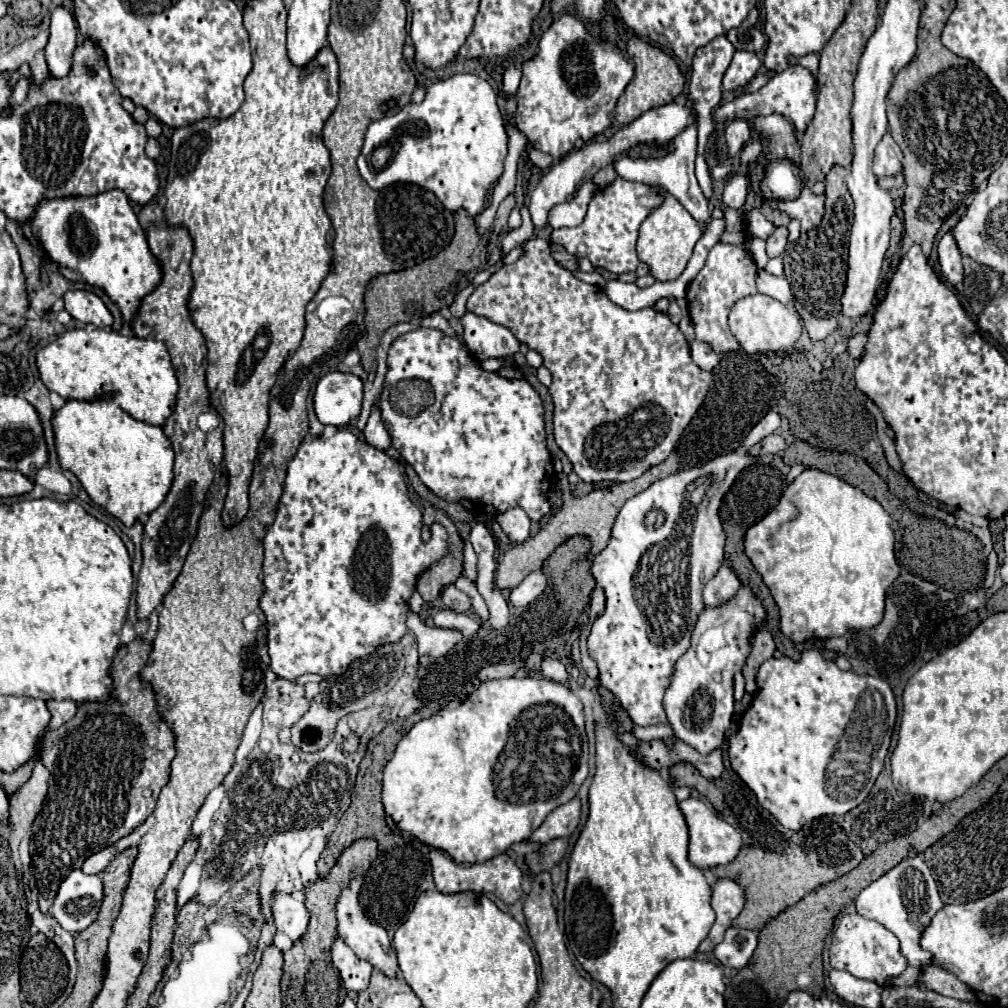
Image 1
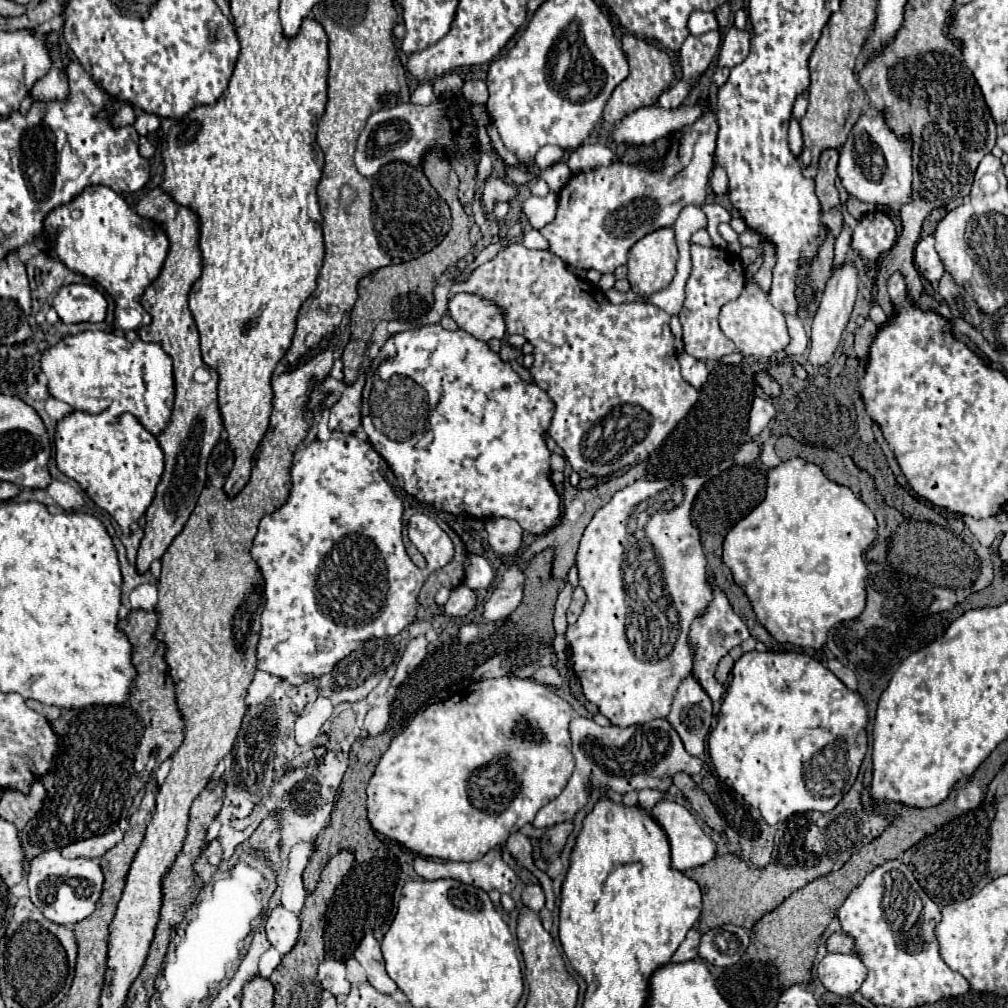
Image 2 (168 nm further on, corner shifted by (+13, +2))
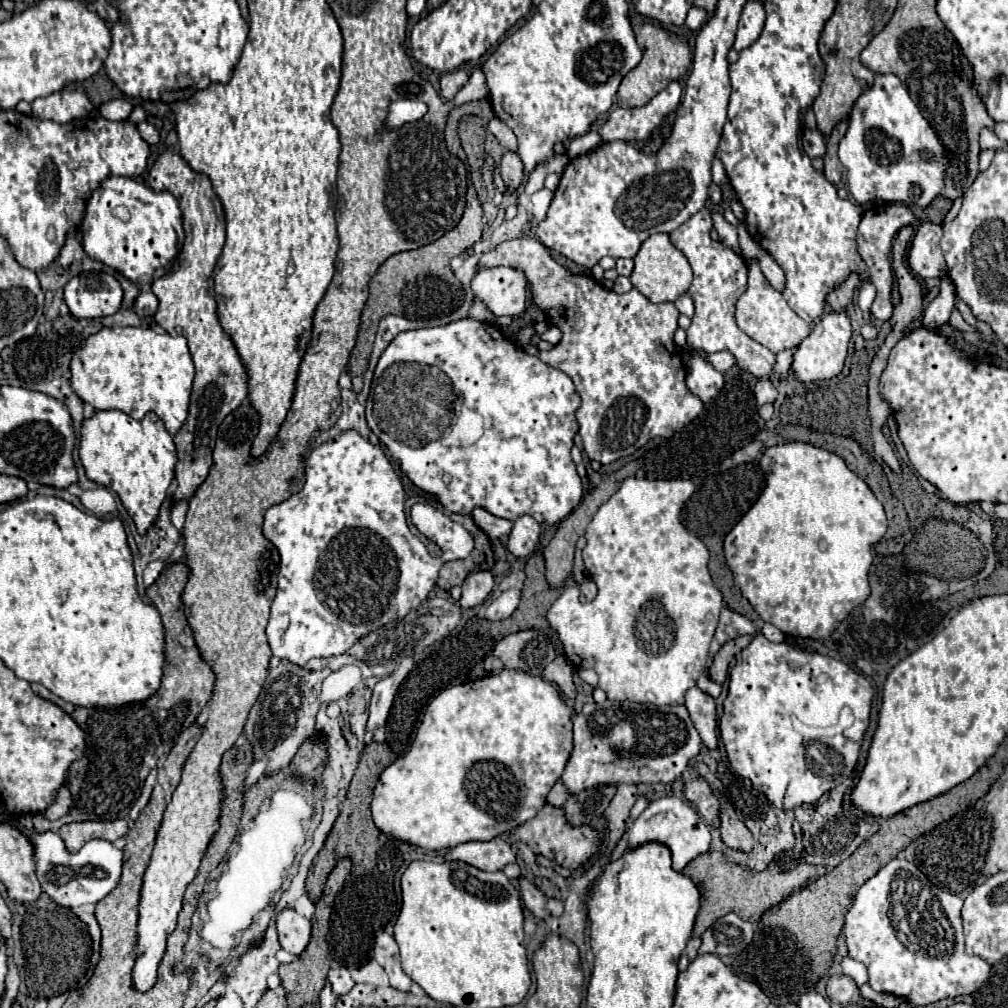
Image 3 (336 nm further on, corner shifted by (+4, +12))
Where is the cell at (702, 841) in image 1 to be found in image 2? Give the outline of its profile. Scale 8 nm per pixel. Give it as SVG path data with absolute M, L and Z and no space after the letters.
M659 801L649 813L669 839L673 869L687 871L705 865L715 857L715 843L683 805L675 801Z

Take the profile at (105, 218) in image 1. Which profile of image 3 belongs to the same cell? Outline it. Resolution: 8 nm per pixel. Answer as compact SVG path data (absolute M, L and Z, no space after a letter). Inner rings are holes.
M108 177L96 191L86 199L84 219L80 223L82 247L86 255L120 271L128 281L138 285L140 293L134 299L132 311L140 317L150 317L158 309L158 299L152 293L152 281L170 271L174 257L184 241L182 213L172 193L156 193L148 185L138 183L130 177ZM124 205L130 211L128 221L120 221L112 215L112 209Z

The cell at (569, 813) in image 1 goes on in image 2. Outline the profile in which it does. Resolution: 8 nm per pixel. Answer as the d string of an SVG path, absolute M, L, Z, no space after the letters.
M575 717L571 721L571 741L575 755L575 771L563 793L553 801L549 801L537 813L533 821L535 827L551 827L559 821L573 819L573 815L579 809L583 809L585 803L589 801L587 791L589 781L593 785L601 785L605 781L605 787L619 795L629 791L641 791L647 787L665 793L671 787L675 773L683 771L695 775L701 771L701 759L685 751L681 737L667 719L653 719L645 725L631 725L631 727L617 727L617 725L601 727L593 723L589 717Z

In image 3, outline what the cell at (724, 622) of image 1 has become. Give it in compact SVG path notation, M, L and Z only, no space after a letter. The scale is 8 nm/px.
M690 687L686 691L686 701L684 701L690 719L696 727L696 731L700 733L702 743L708 749L716 749L718 747L718 733L716 733L716 699L704 691L700 691L698 687Z

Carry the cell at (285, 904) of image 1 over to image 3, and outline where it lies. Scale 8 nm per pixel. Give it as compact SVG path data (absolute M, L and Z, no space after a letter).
M282 909L276 915L280 945L292 955L300 955L310 941L310 921L296 913L296 909Z

